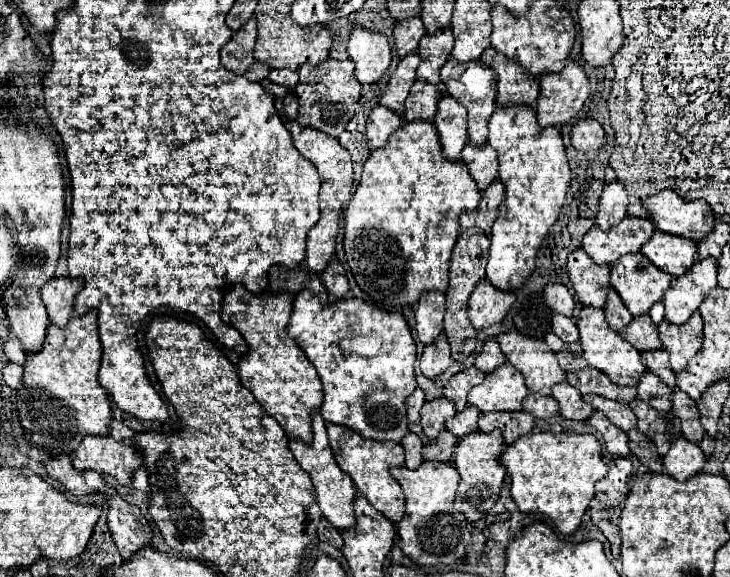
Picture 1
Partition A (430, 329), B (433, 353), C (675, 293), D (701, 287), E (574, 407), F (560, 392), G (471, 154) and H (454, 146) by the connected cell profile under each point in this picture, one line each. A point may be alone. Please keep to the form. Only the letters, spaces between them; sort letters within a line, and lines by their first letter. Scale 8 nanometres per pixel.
A
B
C D
E F
G
H

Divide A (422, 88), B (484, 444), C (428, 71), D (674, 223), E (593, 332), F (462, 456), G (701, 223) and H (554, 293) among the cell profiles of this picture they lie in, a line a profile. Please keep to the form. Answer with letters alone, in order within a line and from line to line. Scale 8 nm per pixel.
A
B F
C
D G
E
H

